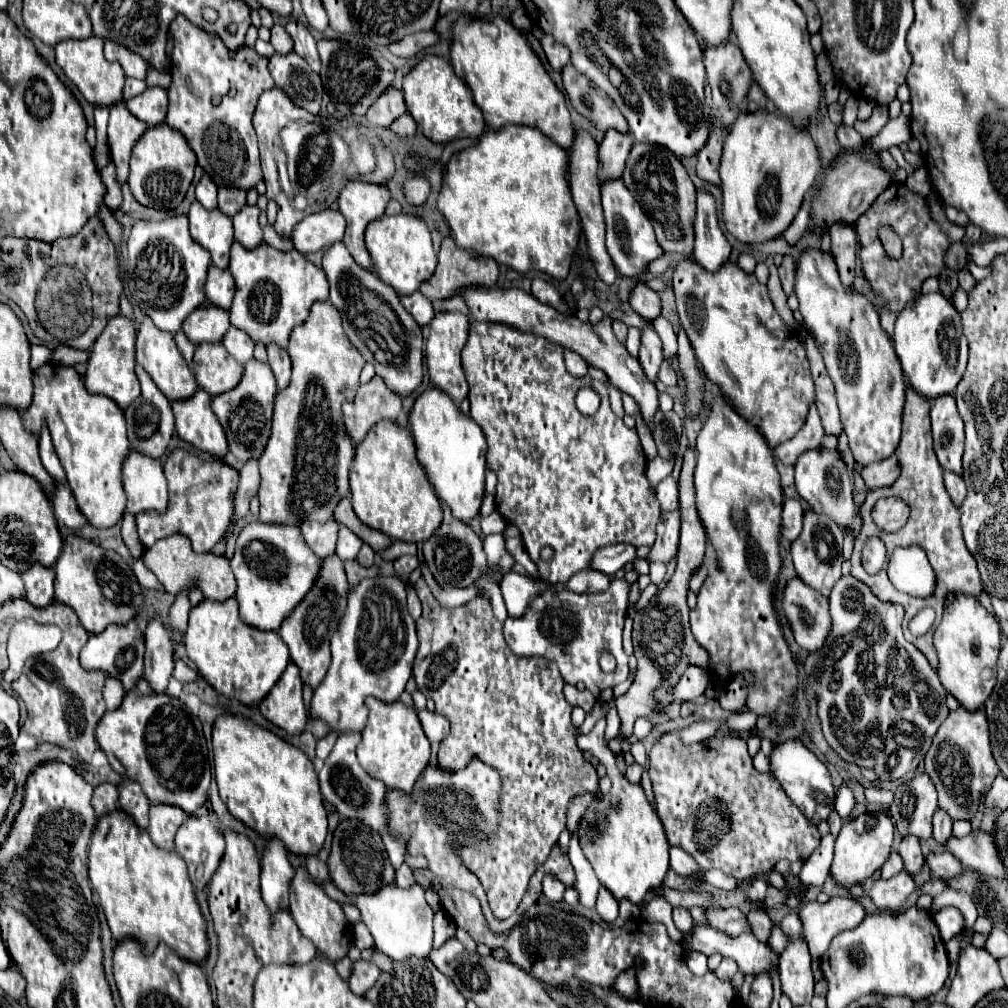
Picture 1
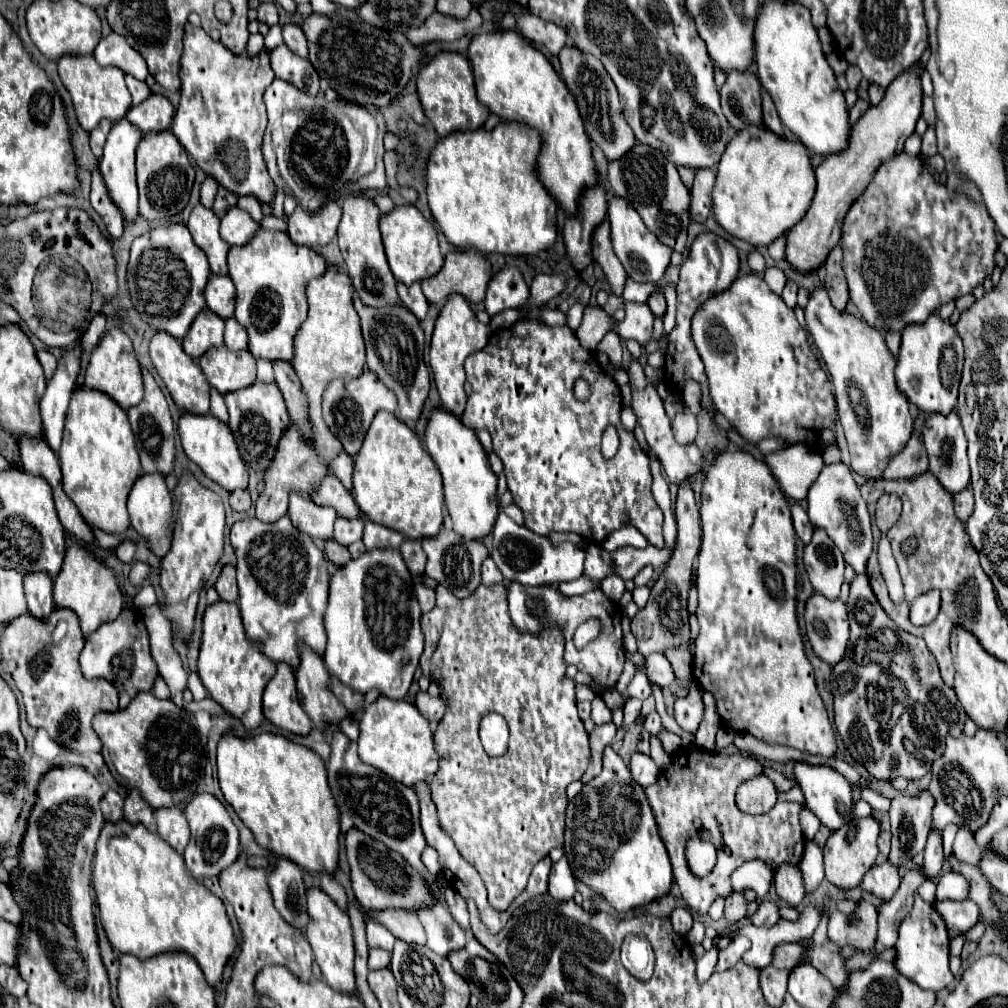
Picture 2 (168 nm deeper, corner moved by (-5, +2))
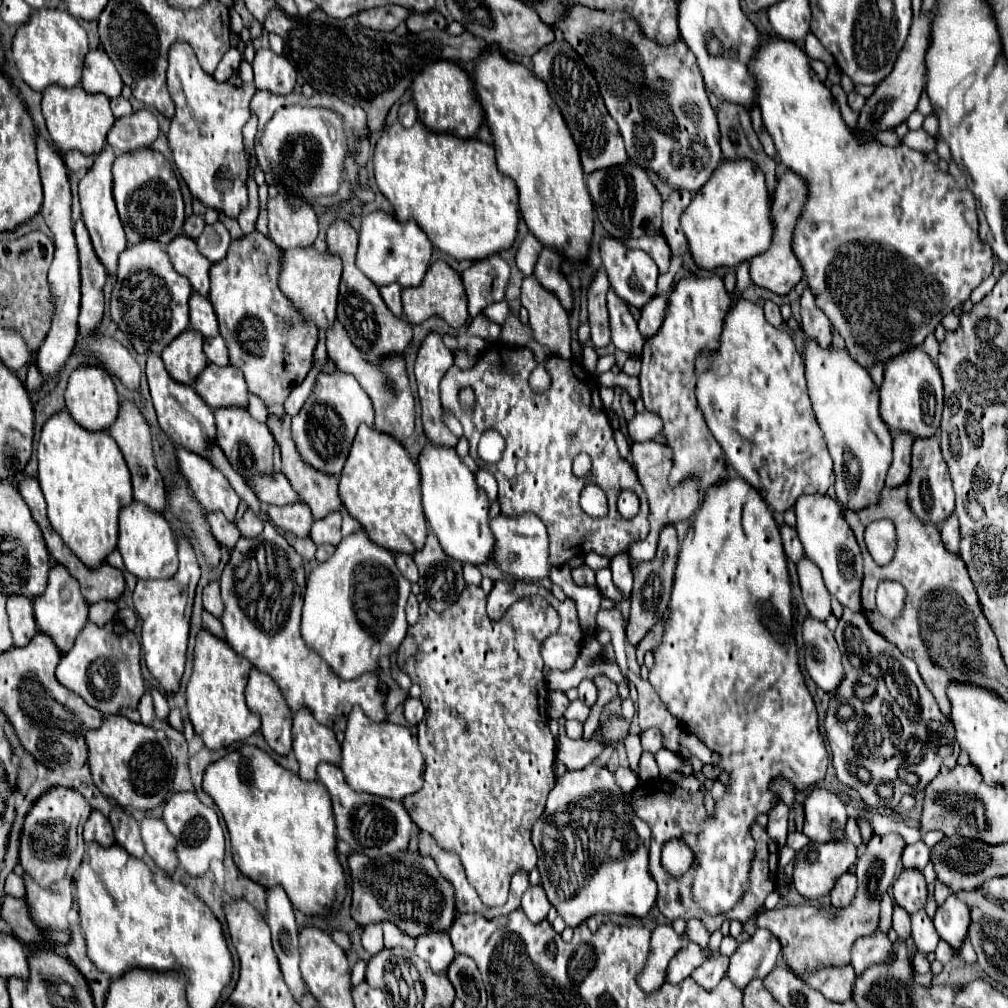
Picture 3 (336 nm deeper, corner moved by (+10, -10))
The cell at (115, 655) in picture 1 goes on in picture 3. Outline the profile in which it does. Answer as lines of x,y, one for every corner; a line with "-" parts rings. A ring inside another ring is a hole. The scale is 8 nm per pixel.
89,622
75,646
63,654
57,666
57,680
103,714
117,714
121,708
137,710
139,700
145,694
139,640
133,632
129,636
129,630
125,630
123,624
97,626

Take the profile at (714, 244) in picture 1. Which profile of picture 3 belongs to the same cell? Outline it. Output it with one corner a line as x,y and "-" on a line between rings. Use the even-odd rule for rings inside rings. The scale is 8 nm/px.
687,272
669,294
669,304
665,310
665,320
655,334
655,338
645,340
641,354
641,398
649,412
655,412
663,418
667,444
675,450
675,466
669,480
675,484
687,474
695,474
701,480
701,490
707,486
725,480
727,458
709,432
705,418
695,400
695,358
703,348
717,348
723,318
731,308
731,296
725,290
721,278
699,278
693,272

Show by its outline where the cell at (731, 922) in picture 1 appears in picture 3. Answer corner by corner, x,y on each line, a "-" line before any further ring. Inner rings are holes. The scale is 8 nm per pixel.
887,834
887,836
873,836
869,840
867,850
859,856
855,876
859,880
857,900
849,908
831,908
823,912
813,906
787,906
765,910
755,918
757,928
771,930
783,944
783,956
789,968
799,968
799,958
819,958
823,966
845,966
849,964
849,952
857,938
869,936
875,932
879,922
879,900
881,894
889,890
895,880
895,868
901,862
901,854
905,850
905,840
901,834
-
821,930
821,932
819,932
-
807,932
817,934
807,934

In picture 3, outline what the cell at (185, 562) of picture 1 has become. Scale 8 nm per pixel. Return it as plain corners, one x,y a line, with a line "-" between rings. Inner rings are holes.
209,582
203,590
203,608
209,610
215,618
221,618
223,614
223,602
219,594
219,582

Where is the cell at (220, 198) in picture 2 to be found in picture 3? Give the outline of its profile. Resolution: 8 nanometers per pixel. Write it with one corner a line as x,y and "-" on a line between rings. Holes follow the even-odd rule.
191,214
191,216
185,220
183,232
189,234
191,238
199,238
203,228
205,228
205,216
201,216
201,214

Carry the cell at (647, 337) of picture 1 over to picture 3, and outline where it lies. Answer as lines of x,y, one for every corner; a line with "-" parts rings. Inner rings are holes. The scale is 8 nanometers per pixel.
613,290
607,294
607,308
609,308
609,318
611,318
611,342
615,344
617,350
623,350
627,354
641,354
643,350
643,338
637,330
635,318
629,314
625,302
617,298

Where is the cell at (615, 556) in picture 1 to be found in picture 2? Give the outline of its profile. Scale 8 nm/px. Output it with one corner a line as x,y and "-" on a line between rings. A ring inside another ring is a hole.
504,512
498,514
492,536
494,536
494,550
490,558
498,564
500,572
510,582
518,580
520,584
526,586
560,584
566,580
574,580
584,572
584,548
570,542
562,542
554,546
552,542
548,542
548,536
540,536
528,530
526,526
514,524
514,520
510,520

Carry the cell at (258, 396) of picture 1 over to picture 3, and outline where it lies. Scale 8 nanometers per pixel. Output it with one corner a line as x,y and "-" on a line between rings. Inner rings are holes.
217,408
215,410
215,422
217,422
217,444
221,446
223,454
231,462
231,466
237,470
239,476
253,478
273,472
273,450
275,440
265,422
257,422
247,408

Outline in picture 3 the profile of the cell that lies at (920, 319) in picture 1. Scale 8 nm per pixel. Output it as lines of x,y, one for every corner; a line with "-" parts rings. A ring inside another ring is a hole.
909,348
885,362
885,378
881,392
881,418
891,430
903,430
915,438
929,438
939,432
943,410
941,370
923,348

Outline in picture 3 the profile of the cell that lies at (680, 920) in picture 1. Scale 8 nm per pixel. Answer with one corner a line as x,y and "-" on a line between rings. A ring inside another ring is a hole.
657,926
651,936
651,956
649,966
645,966
645,974
639,978
639,986
647,992
657,990
661,982
665,982
665,972
671,958
679,952
681,938
675,934
671,926

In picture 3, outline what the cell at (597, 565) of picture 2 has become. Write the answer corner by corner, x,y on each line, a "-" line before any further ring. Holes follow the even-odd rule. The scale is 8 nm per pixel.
579,566
573,570
573,582
577,586
595,586
595,570
591,570
589,566

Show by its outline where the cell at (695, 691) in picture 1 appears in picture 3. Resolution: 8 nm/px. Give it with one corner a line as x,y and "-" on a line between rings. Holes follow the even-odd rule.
583,680
577,690
579,690
579,700
585,702
589,708
593,708
597,702
597,696
599,696
599,690
593,684
593,680

